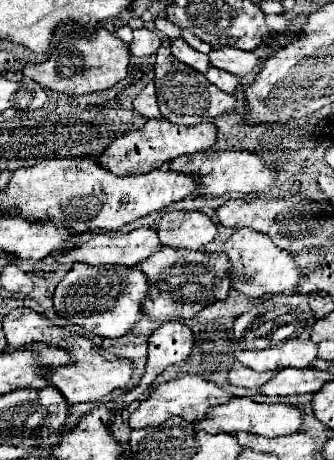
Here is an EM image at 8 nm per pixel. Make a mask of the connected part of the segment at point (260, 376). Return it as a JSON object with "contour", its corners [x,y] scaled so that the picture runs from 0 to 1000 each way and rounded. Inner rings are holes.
{"contour":[[[701,798],[683,807],[683,828],[689,837],[713,837],[713,841],[784,841],[796,828],[808,828],[820,820],[820,811],[766,811],[754,802],[737,802],[737,798]]]}

